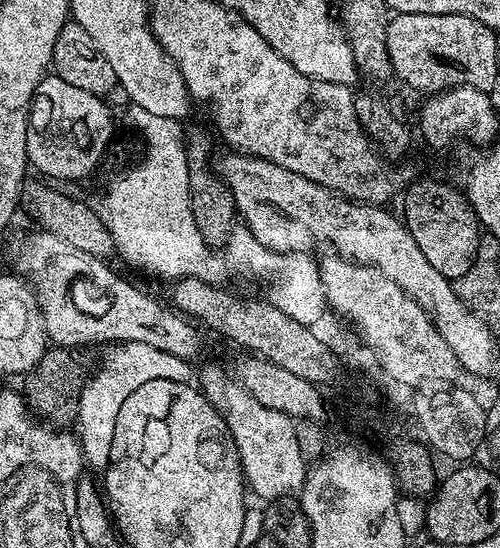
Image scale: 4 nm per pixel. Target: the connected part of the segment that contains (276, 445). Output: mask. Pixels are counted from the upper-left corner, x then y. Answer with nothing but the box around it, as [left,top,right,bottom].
[196,363,308,501]

